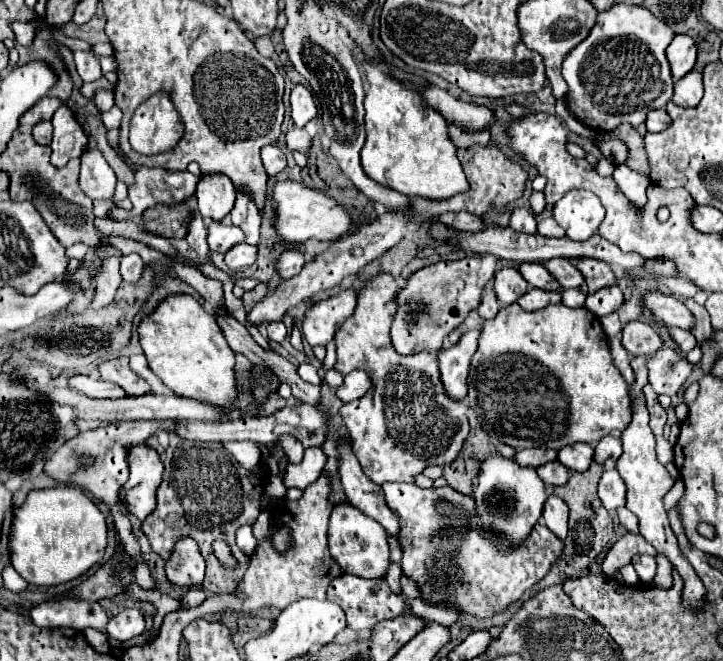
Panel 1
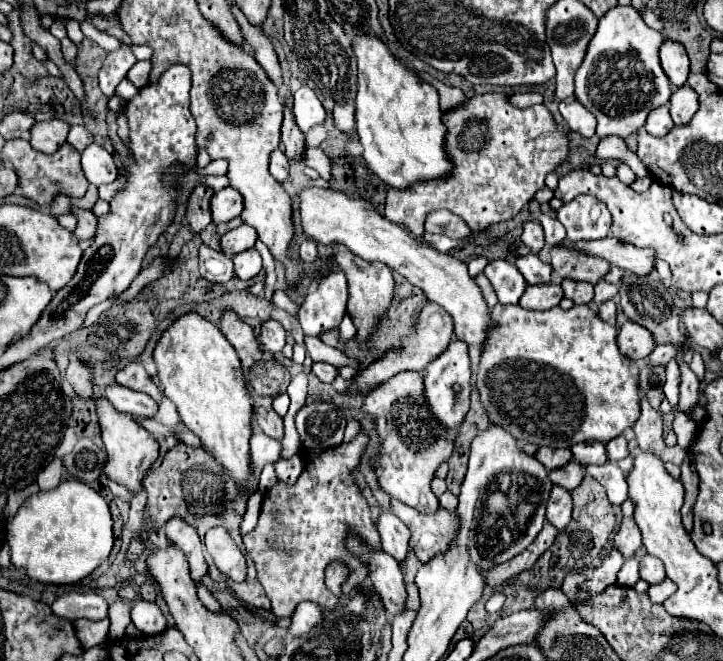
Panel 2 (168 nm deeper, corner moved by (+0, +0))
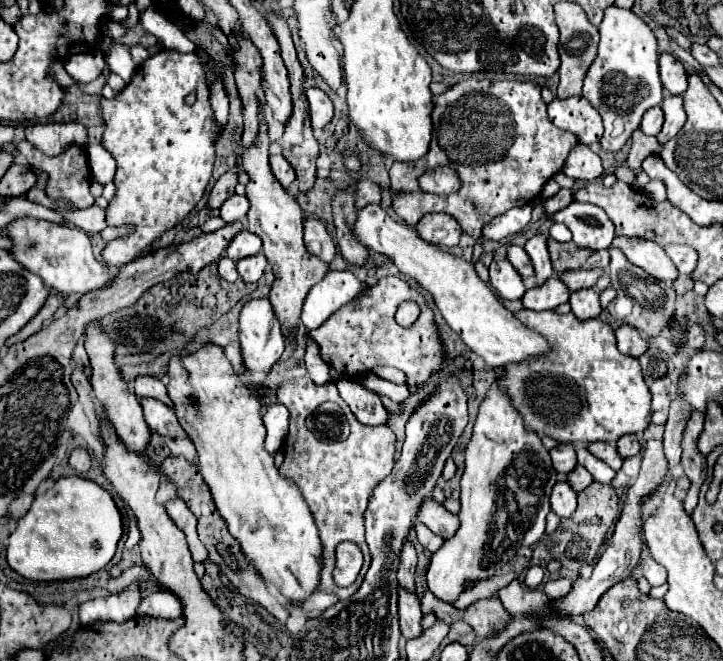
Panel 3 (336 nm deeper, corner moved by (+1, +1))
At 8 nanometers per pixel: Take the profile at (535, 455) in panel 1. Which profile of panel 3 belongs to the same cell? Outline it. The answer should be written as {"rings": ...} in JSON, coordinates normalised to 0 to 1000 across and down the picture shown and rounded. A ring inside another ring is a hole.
{"rings":[[[772,672],[769,678],[761,681],[763,690],[763,702],[775,717],[788,717],[797,708],[797,687],[794,687],[794,675],[791,672]]]}

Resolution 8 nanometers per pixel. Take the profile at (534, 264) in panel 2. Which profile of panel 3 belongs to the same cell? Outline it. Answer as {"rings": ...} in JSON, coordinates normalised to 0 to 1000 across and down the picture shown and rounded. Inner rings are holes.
{"rings":[[[708,369],[708,372],[703,375],[703,393],[708,396],[708,402],[716,408],[716,415],[719,415],[722,421],[739,418],[739,402],[736,402],[736,396],[733,396],[733,390],[730,390],[730,384],[728,384],[725,375]]]}

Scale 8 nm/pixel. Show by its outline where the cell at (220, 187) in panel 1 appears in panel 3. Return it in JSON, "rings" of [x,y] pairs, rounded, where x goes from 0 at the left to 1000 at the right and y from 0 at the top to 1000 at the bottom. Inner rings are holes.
{"rings":[[[324,293],[321,300],[315,300],[307,315],[304,315],[304,330],[310,336],[326,336],[326,333],[335,333],[343,321],[346,309],[343,309],[343,300],[340,297],[329,297]]]}

